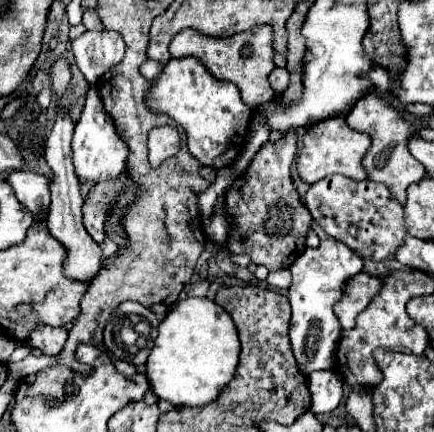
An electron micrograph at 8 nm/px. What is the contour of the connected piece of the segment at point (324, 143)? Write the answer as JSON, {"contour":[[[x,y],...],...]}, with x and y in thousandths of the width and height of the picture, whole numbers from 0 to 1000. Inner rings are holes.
{"contour":[[[758,271],[735,285],[721,285],[707,308],[698,313],[698,345],[689,354],[684,373],[684,400],[689,410],[721,428],[726,419],[740,419],[758,405],[786,400],[809,414],[846,414],[846,396],[836,387],[836,363],[855,340],[855,317],[846,308],[818,303],[800,289],[795,271]]]}

